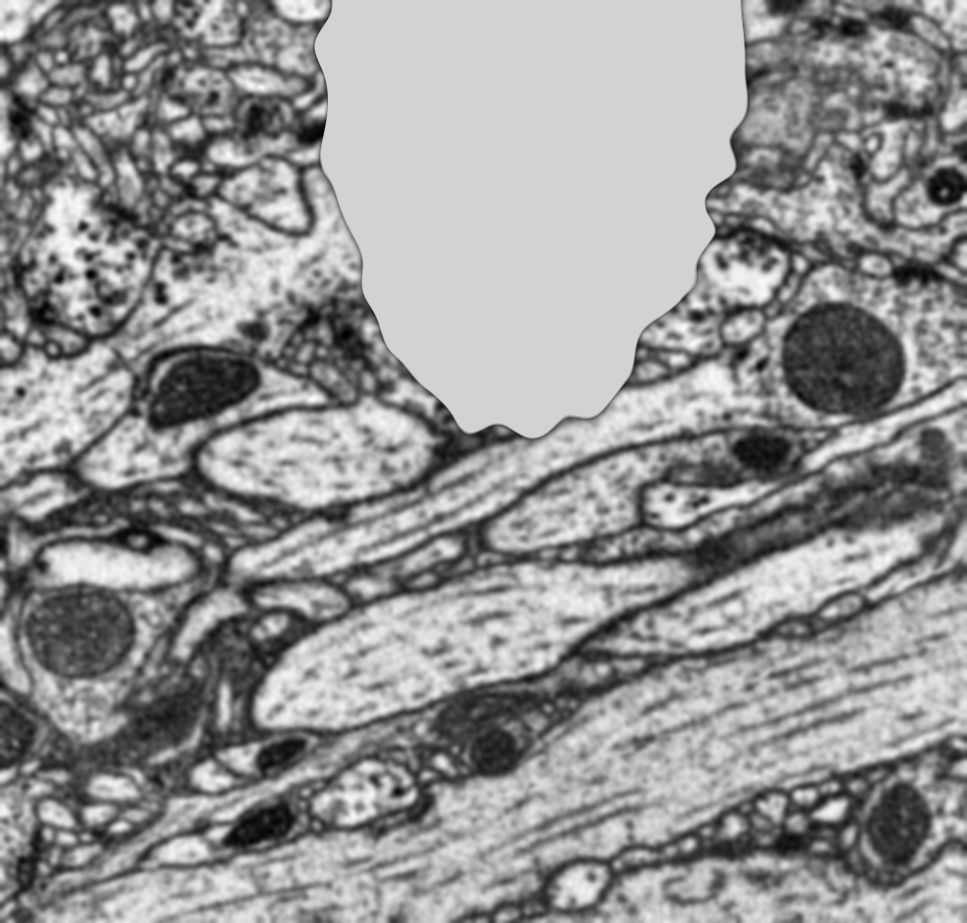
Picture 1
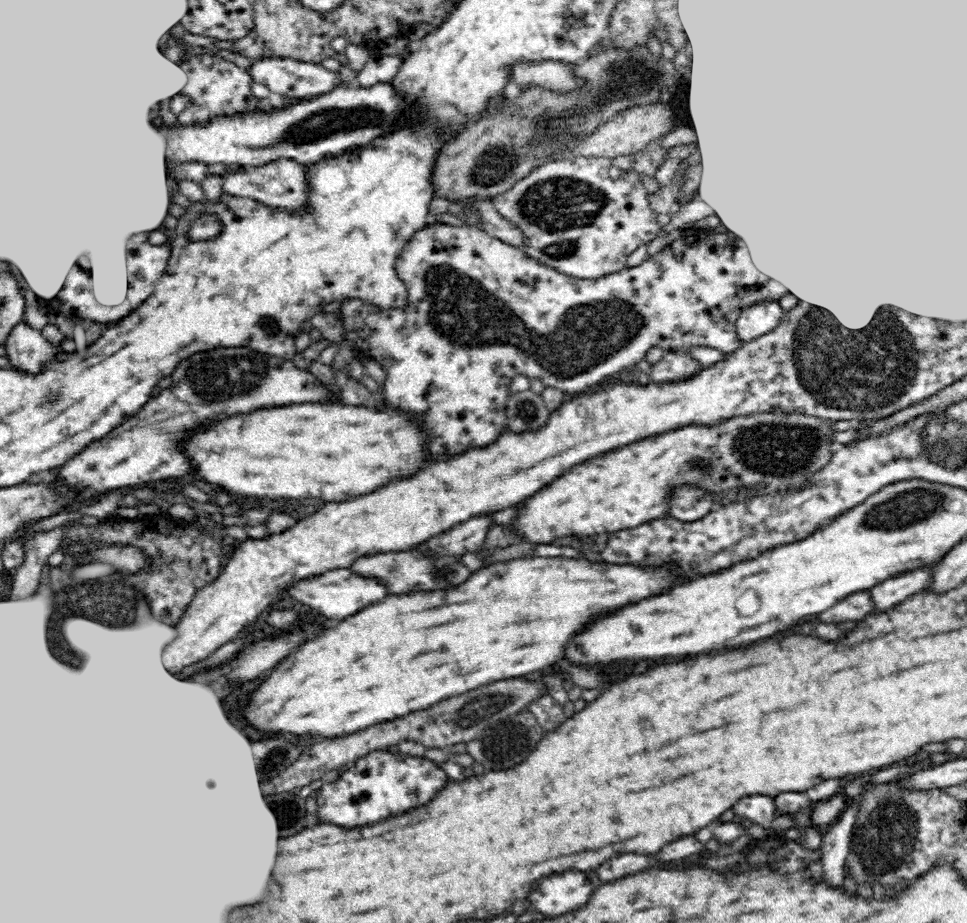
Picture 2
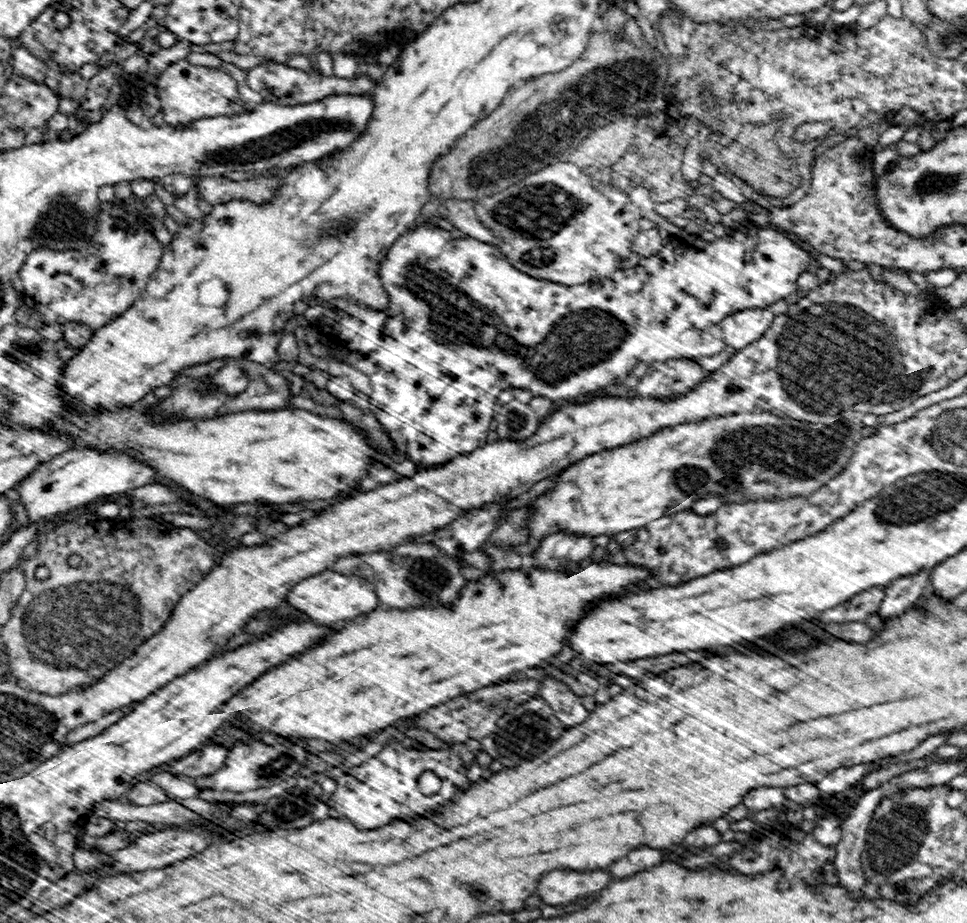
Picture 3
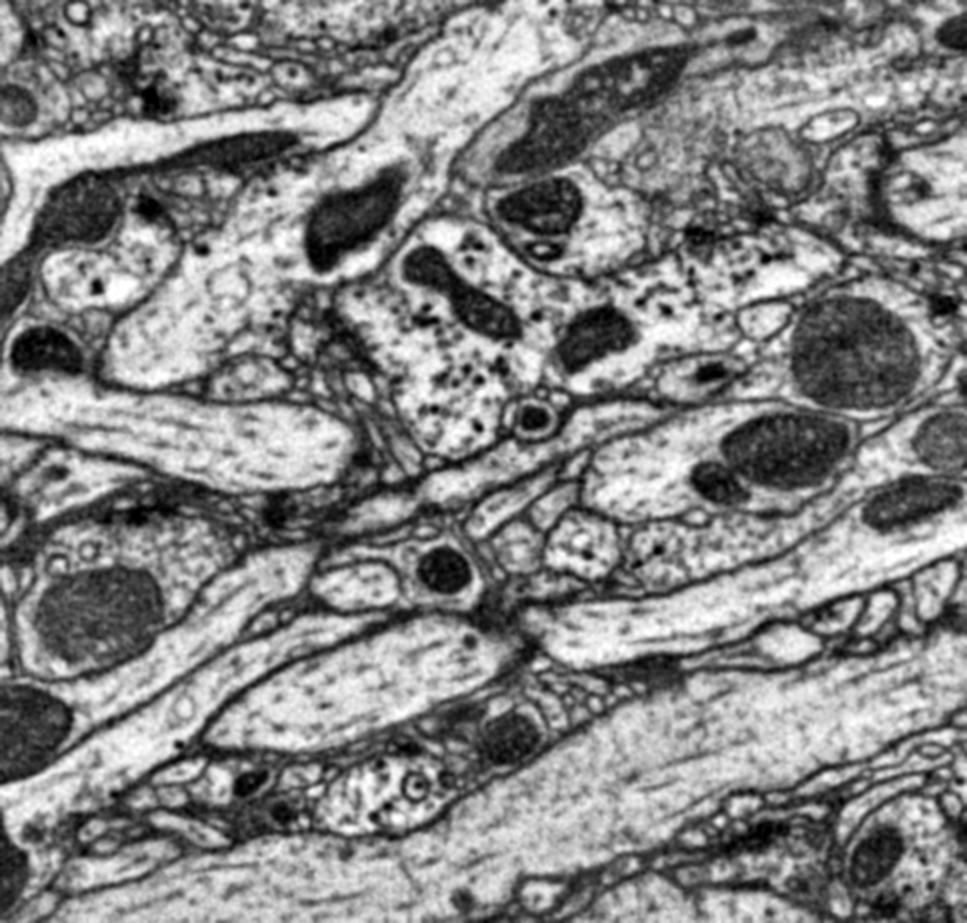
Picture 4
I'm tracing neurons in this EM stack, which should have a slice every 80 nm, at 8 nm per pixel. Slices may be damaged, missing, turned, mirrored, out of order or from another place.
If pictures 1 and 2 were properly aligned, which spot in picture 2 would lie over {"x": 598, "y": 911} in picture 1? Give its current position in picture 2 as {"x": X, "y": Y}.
{"x": 587, "y": 917}

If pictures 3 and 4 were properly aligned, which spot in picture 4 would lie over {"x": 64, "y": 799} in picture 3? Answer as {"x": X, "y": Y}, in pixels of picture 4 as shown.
{"x": 49, "y": 806}

